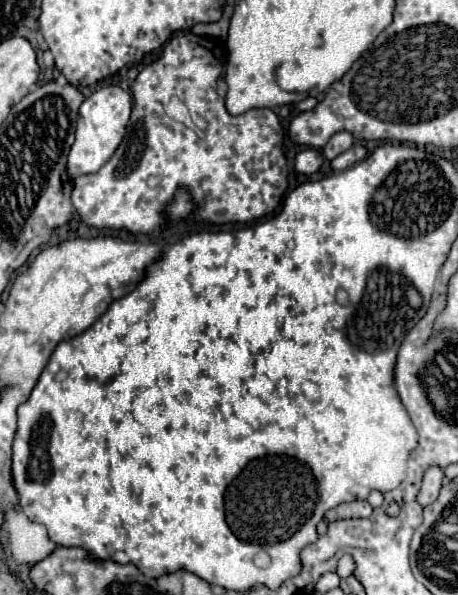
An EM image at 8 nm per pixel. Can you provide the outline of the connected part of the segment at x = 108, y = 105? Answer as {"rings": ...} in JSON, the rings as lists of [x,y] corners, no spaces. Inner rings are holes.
{"rings":[[[120,86],[100,88],[82,102],[80,112],[78,112],[78,122],[76,122],[76,140],[70,148],[68,164],[66,164],[70,178],[98,172],[102,164],[108,162],[108,158],[116,152],[118,144],[122,142],[126,134],[130,110],[132,110],[132,98]]]}

